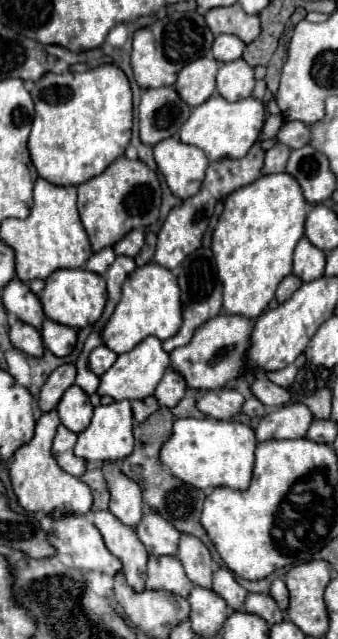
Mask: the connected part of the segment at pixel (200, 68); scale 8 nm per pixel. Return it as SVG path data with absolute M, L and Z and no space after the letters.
M198 58L180 70L174 88L188 106L200 106L202 102L206 102L206 98L214 94L216 74L218 60Z

